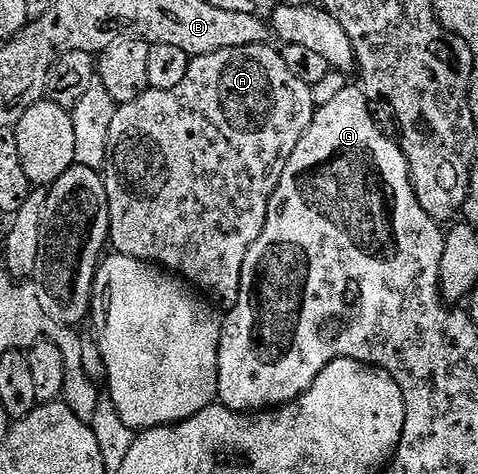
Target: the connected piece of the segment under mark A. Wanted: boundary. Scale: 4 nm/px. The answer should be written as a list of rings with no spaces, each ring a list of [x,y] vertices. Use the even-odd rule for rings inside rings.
[[[267,43],[267,44],[265,44],[265,45],[249,45],[249,46],[248,46],[248,47],[232,47],[232,48],[231,48],[231,49],[225,49],[225,50],[224,50],[224,51],[216,51],[216,52],[215,52],[215,53],[209,53],[209,54],[208,54],[208,55],[204,55],[204,56],[203,56],[203,57],[196,57],[196,58],[193,58],[193,60],[191,60],[191,63],[190,63],[190,66],[189,66],[189,67],[188,67],[188,75],[184,75],[184,79],[183,79],[183,80],[182,80],[182,82],[180,82],[180,87],[172,87],[172,91],[160,91],[160,90],[159,90],[159,89],[156,89],[156,90],[153,90],[153,92],[151,92],[151,93],[150,93],[150,94],[149,94],[149,95],[147,95],[147,96],[144,96],[144,97],[138,97],[138,98],[137,98],[137,99],[135,99],[135,101],[128,101],[128,102],[125,102],[125,103],[122,103],[122,104],[119,104],[119,105],[118,105],[118,106],[117,106],[117,108],[115,108],[115,111],[114,111],[114,118],[113,118],[113,119],[112,119],[112,127],[111,127],[111,128],[110,128],[110,130],[109,130],[109,131],[108,131],[108,151],[107,151],[107,152],[106,152],[106,168],[105,168],[105,170],[104,170],[104,180],[105,180],[105,182],[106,182],[106,194],[107,194],[107,195],[108,195],[108,211],[109,211],[109,212],[110,212],[110,236],[109,236],[109,238],[108,238],[108,241],[109,241],[109,244],[110,244],[110,245],[111,245],[111,246],[113,246],[113,245],[114,245],[114,246],[113,246],[113,248],[114,248],[114,249],[115,249],[115,250],[117,250],[117,252],[120,252],[120,253],[122,253],[122,254],[123,254],[123,255],[125,255],[125,256],[126,256],[126,257],[134,257],[134,258],[135,258],[135,259],[137,259],[137,261],[148,261],[148,262],[150,262],[150,264],[152,264],[152,265],[156,265],[156,266],[159,266],[159,267],[161,267],[161,268],[162,268],[162,269],[163,269],[163,270],[166,270],[166,271],[169,271],[169,272],[170,272],[170,273],[171,273],[171,274],[174,274],[174,275],[177,275],[177,276],[178,276],[178,277],[179,277],[179,278],[181,278],[181,280],[182,280],[182,281],[183,281],[183,282],[186,282],[186,283],[189,283],[189,284],[190,284],[190,285],[191,285],[191,286],[193,286],[193,288],[194,288],[194,289],[195,289],[195,290],[197,290],[197,292],[198,292],[198,293],[199,293],[199,294],[201,294],[201,296],[202,296],[202,297],[203,297],[203,298],[205,298],[205,300],[207,300],[207,301],[209,301],[209,302],[210,302],[210,304],[211,304],[211,305],[213,305],[213,306],[214,306],[214,308],[215,308],[215,310],[218,310],[218,311],[229,311],[229,310],[232,310],[232,309],[234,309],[234,308],[235,308],[235,307],[236,307],[236,303],[237,303],[237,302],[238,302],[238,300],[239,300],[239,299],[240,299],[240,279],[241,279],[241,278],[242,278],[242,268],[243,268],[243,267],[244,267],[244,259],[245,259],[245,258],[246,258],[246,256],[247,256],[247,255],[248,255],[248,251],[249,251],[249,250],[250,250],[250,248],[251,248],[251,247],[252,247],[252,243],[256,243],[256,239],[257,239],[257,238],[258,238],[258,236],[259,236],[259,235],[260,235],[260,231],[261,231],[261,230],[262,230],[262,228],[263,228],[263,227],[264,227],[264,223],[265,223],[265,222],[266,222],[266,216],[267,216],[267,215],[268,215],[268,203],[269,203],[269,202],[270,202],[270,200],[271,200],[271,199],[272,199],[272,195],[273,195],[273,194],[274,194],[274,192],[275,192],[275,191],[276,191],[276,187],[277,187],[277,186],[278,186],[278,184],[279,184],[279,183],[280,183],[280,175],[284,175],[284,167],[285,167],[285,166],[286,166],[286,164],[287,164],[287,163],[288,163],[288,159],[289,159],[289,158],[290,158],[290,156],[291,156],[291,155],[292,155],[292,151],[296,151],[296,143],[300,143],[300,139],[301,139],[301,138],[302,138],[302,136],[303,136],[303,135],[304,135],[304,131],[308,131],[308,127],[309,127],[309,126],[310,126],[310,124],[311,124],[311,123],[312,123],[312,119],[313,119],[313,118],[314,118],[314,110],[315,110],[315,108],[316,108],[316,100],[315,100],[315,101],[314,101],[314,93],[315,93],[315,90],[314,90],[314,89],[313,89],[313,88],[311,88],[311,86],[309,86],[309,85],[305,85],[305,84],[304,84],[304,83],[300,83],[300,79],[296,79],[296,77],[295,77],[295,76],[294,76],[294,75],[292,75],[292,73],[291,73],[291,72],[290,72],[290,71],[288,71],[288,65],[287,65],[287,64],[286,64],[286,63],[284,63],[284,59],[283,59],[283,58],[282,58],[282,54],[281,54],[281,52],[279,52],[279,50],[278,50],[278,49],[277,49],[277,48],[276,48],[276,49],[275,49],[275,50],[274,50],[274,49],[273,49],[273,47],[272,47],[272,46],[273,46],[273,44],[270,44],[270,43]]]

